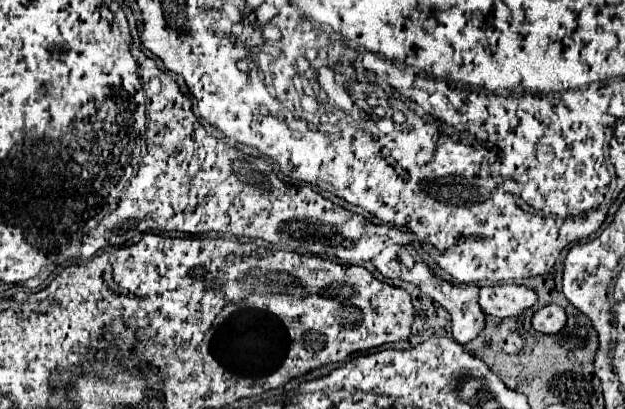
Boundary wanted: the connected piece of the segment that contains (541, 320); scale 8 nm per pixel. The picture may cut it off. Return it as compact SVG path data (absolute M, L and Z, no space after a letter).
M557 304L545 306L533 316L533 328L541 334L557 334L567 324L567 314Z

